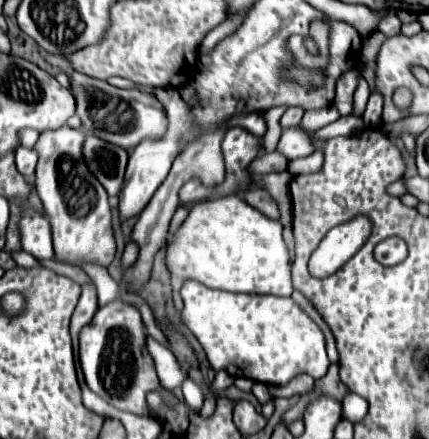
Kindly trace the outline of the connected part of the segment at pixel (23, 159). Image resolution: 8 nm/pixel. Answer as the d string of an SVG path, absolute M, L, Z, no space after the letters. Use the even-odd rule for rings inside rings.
M20 146L16 150L16 168L22 176L34 176L36 160L38 160L38 154L33 149Z

